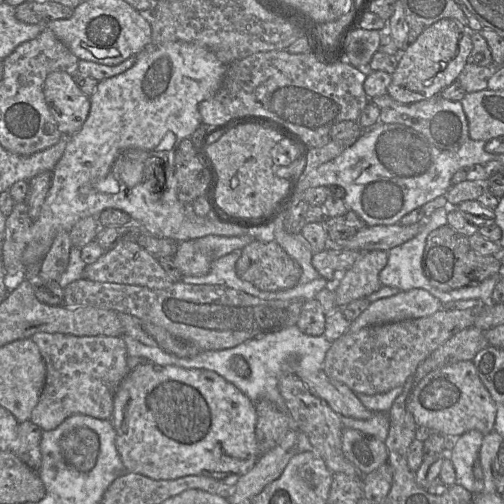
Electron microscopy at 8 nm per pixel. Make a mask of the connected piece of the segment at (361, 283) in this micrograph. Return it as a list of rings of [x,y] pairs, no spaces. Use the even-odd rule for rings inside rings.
[[[386,251],[361,253],[360,258],[334,284],[336,307],[340,309],[354,300],[367,298],[378,291],[382,287],[379,276],[387,261]]]

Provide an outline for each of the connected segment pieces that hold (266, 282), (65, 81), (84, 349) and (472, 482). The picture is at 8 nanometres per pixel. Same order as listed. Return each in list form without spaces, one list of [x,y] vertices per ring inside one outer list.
[[[255,239],[242,249],[236,273],[262,291],[280,291],[297,286],[302,269],[275,240]]]
[[[63,71],[48,74],[44,96],[62,136],[73,136],[81,130],[90,113],[91,102],[71,75]]]
[[[38,332],[30,338],[39,347],[46,364],[46,382],[30,420],[43,431],[57,428],[66,418],[75,414],[111,420],[115,392],[130,372],[123,338],[46,332]]]
[[[470,430],[454,439],[454,447],[449,452],[456,475],[456,484],[464,487],[472,494],[483,493],[483,480],[476,480],[473,465],[479,459],[483,434],[478,430]]]

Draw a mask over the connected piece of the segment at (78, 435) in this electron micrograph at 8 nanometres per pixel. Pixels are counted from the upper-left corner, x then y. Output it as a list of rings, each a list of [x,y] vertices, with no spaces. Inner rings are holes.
[[[87,427],[75,428],[61,437],[63,459],[80,472],[89,472],[94,468],[99,449],[98,434]]]

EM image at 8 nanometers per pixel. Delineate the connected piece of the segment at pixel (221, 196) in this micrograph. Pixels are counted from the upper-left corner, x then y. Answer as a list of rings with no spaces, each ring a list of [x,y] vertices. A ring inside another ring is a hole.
[[[244,124],[229,130],[218,141],[206,147],[213,162],[218,182],[215,191],[217,205],[231,216],[244,216],[256,220],[268,219],[289,192],[289,183],[302,178],[307,159],[299,158],[297,147],[277,132],[257,124]]]

